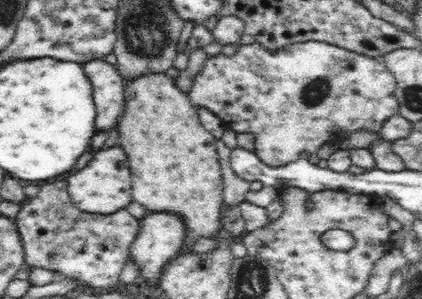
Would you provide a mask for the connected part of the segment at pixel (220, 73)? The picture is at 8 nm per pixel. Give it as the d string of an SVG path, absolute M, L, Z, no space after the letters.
M311 40L301 43L292 43L288 47L282 49L270 50L262 46L260 43L239 45L236 52L232 56L225 56L222 53L215 57L209 57L204 64L204 68L200 73L196 74L196 78L192 82L192 90L188 92L188 97L191 103L198 108L206 108L220 117L223 123L228 122L228 126L235 132L252 132L255 134L254 151L256 157L266 164L268 167L282 167L288 164L297 162L298 160L305 159L311 164L316 165L318 161L318 148L326 142L338 142L334 140L336 134L340 136L348 136L350 132L358 130L360 128L369 128L373 131L378 131L383 122L387 120L389 116L398 113L399 101L395 97L395 76L388 70L388 67L379 58L372 58L339 46L335 44L328 44L322 41Z

